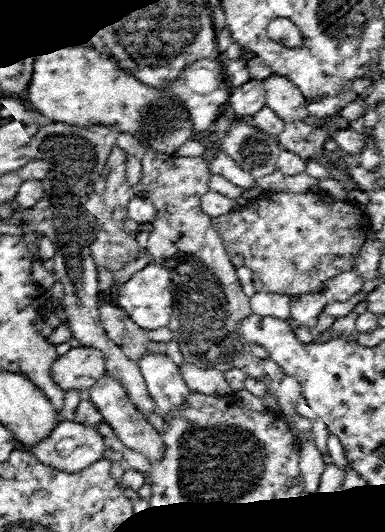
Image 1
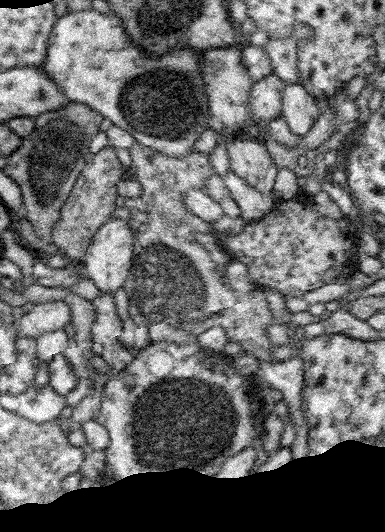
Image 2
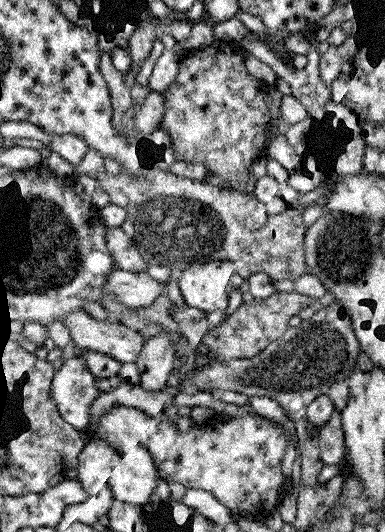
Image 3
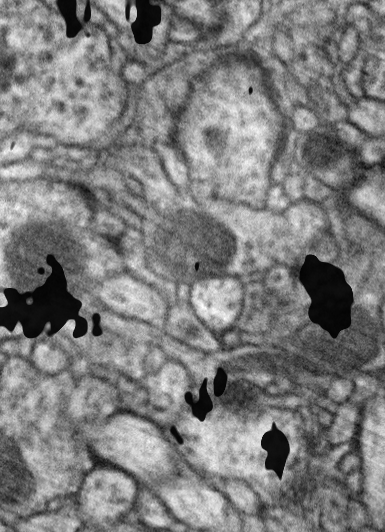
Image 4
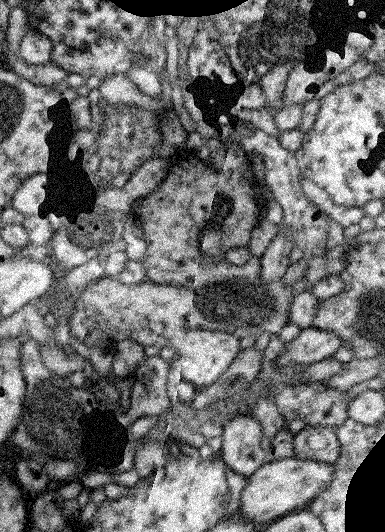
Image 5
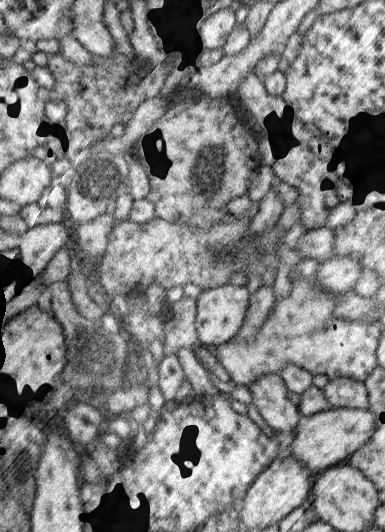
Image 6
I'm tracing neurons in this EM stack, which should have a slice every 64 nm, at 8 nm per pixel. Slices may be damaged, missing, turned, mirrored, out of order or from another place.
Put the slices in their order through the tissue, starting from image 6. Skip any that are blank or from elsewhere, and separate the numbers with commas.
6, 5, 4, 1, 3, 2

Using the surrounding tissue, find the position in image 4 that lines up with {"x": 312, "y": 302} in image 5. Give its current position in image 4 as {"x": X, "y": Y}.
{"x": 124, "y": 242}

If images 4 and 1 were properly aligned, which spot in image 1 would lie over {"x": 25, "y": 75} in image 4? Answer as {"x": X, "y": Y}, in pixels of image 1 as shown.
{"x": 382, "y": 431}

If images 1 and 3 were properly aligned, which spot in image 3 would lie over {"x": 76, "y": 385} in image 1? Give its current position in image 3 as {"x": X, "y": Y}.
{"x": 140, "y": 374}

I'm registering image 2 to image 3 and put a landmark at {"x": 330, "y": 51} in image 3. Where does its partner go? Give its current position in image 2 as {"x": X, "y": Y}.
{"x": 336, "y": 122}

